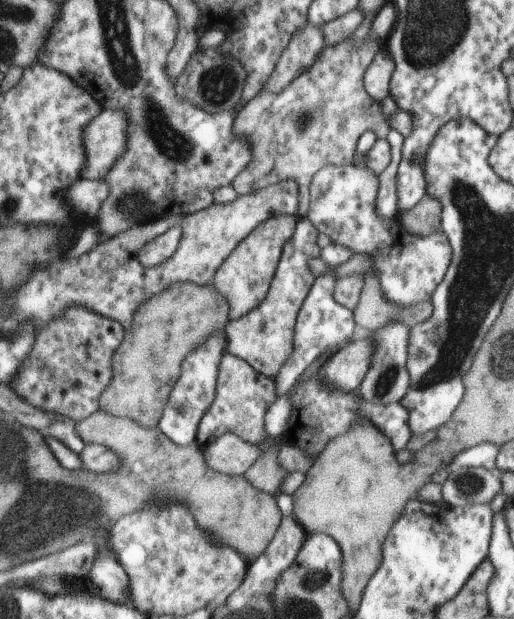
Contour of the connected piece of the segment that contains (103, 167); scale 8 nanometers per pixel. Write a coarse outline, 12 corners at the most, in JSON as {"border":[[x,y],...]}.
{"border":[[103,110],[84,128],[80,179],[104,181],[128,148],[128,116]]}

